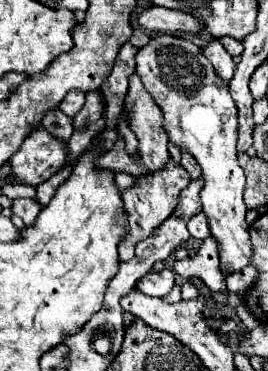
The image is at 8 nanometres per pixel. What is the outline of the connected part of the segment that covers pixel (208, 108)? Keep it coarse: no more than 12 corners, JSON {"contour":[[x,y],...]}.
{"contour":[[200,47],[136,55],[170,143],[202,167],[220,269],[250,263],[238,111]]}

